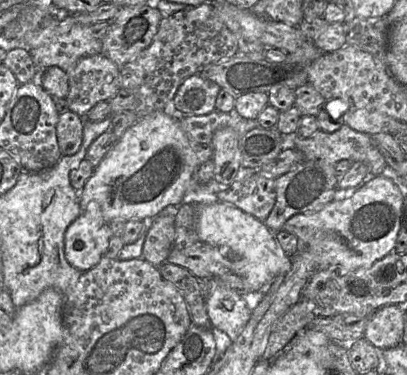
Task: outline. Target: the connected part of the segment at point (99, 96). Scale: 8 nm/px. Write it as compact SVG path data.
M95 54L80 59L67 73L70 111L80 117L99 102L109 101L121 89L120 68L106 56Z

